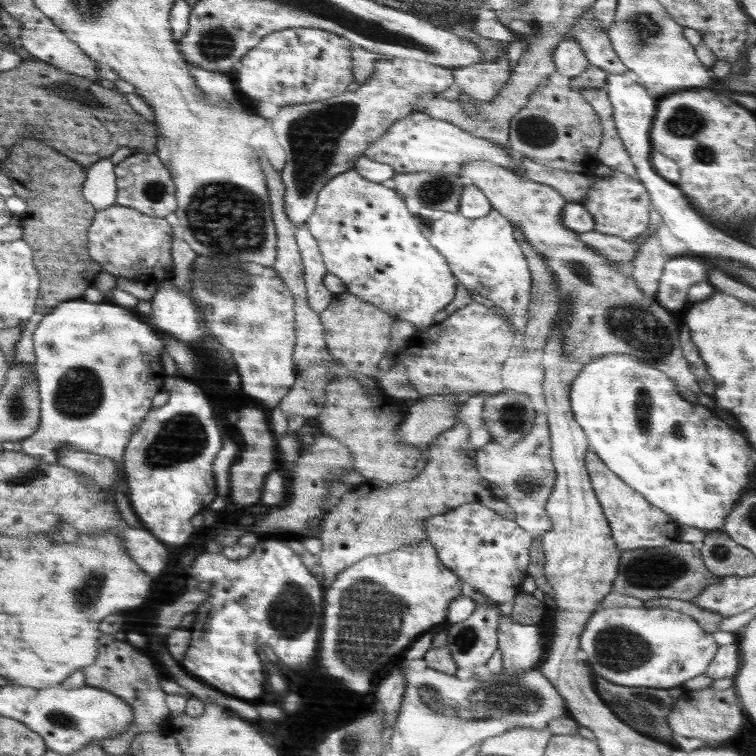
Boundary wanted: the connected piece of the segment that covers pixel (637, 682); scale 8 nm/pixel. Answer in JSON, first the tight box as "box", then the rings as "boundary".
{"box":[580,608,719,689],"boundary":[[[604,608],[590,616],[580,636],[580,650],[595,680],[620,686],[669,689],[705,674],[719,644],[691,616],[668,608]]]}

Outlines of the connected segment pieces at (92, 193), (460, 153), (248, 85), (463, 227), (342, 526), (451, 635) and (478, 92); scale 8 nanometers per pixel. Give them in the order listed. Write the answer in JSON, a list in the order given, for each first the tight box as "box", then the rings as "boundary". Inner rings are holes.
[{"box":[82,158,116,213],"boundary":[[[110,158],[94,162],[86,172],[86,180],[82,184],[82,195],[91,203],[98,213],[116,203],[115,165]]]},{"box":[363,110,522,174],"boundary":[[[421,110],[392,123],[392,127],[388,128],[382,137],[372,141],[364,149],[363,155],[370,160],[392,166],[397,173],[431,170],[460,174],[460,165],[464,164],[464,161],[476,160],[490,161],[511,169],[522,168],[520,162],[516,162],[516,166],[510,164],[508,150],[504,150],[502,146],[478,136],[472,136],[462,128],[446,120],[436,120]]]},{"box":[235,28,353,106],"boundary":[[[286,28],[264,36],[258,44],[240,58],[240,68],[235,81],[240,95],[258,101],[271,101],[278,106],[310,104],[329,98],[340,96],[347,91],[347,86],[353,82],[350,49],[353,43],[342,36],[332,34],[320,28]]]},{"box":[428,209,531,332],"boundary":[[[492,209],[488,216],[476,219],[466,218],[460,212],[446,213],[442,218],[428,222],[428,227],[428,241],[446,257],[461,289],[478,294],[502,308],[512,326],[522,332],[528,324],[531,270],[518,240],[514,238],[510,221]]]},{"box":[317,424,515,592],"boundary":[[[454,424],[452,428],[441,432],[429,445],[426,446],[426,464],[420,467],[420,473],[412,480],[403,483],[382,483],[376,480],[365,479],[352,492],[344,494],[340,502],[331,509],[325,517],[325,522],[320,527],[320,542],[322,551],[317,555],[321,572],[318,574],[321,586],[325,592],[330,588],[332,580],[336,576],[356,564],[364,557],[393,552],[398,548],[409,546],[410,543],[418,543],[426,539],[424,519],[444,514],[454,510],[456,507],[468,503],[478,503],[488,507],[504,518],[515,520],[512,508],[504,499],[498,499],[492,495],[492,486],[488,480],[482,478],[476,468],[477,451],[470,446],[470,432],[464,424]]]},{"box":[446,602,500,668],"boundary":[[[496,602],[496,608],[476,604],[476,610],[464,622],[448,624],[446,646],[457,668],[480,668],[494,654],[498,646],[500,608],[500,602]]]},{"box":[452,52,512,100],"boundary":[[[502,52],[492,62],[484,62],[484,64],[480,62],[473,66],[456,68],[452,70],[454,88],[459,93],[468,94],[478,100],[494,99],[512,73],[508,65],[510,65],[508,54]]]}]

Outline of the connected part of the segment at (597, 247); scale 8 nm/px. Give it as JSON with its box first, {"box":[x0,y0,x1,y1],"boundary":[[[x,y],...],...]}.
{"box":[578,230,640,261],"boundary":[[[594,230],[578,235],[578,240],[584,242],[592,252],[606,258],[608,261],[634,260],[640,244],[635,241],[627,241],[620,236],[600,234]]]}

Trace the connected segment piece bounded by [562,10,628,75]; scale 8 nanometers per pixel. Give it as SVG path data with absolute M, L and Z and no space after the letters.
M592 10L582 13L573 28L562 35L562 41L572 38L584 52L589 64L608 72L609 74L625 74L628 70L623 66L623 62L618 58L612 48L607 30L594 19Z

